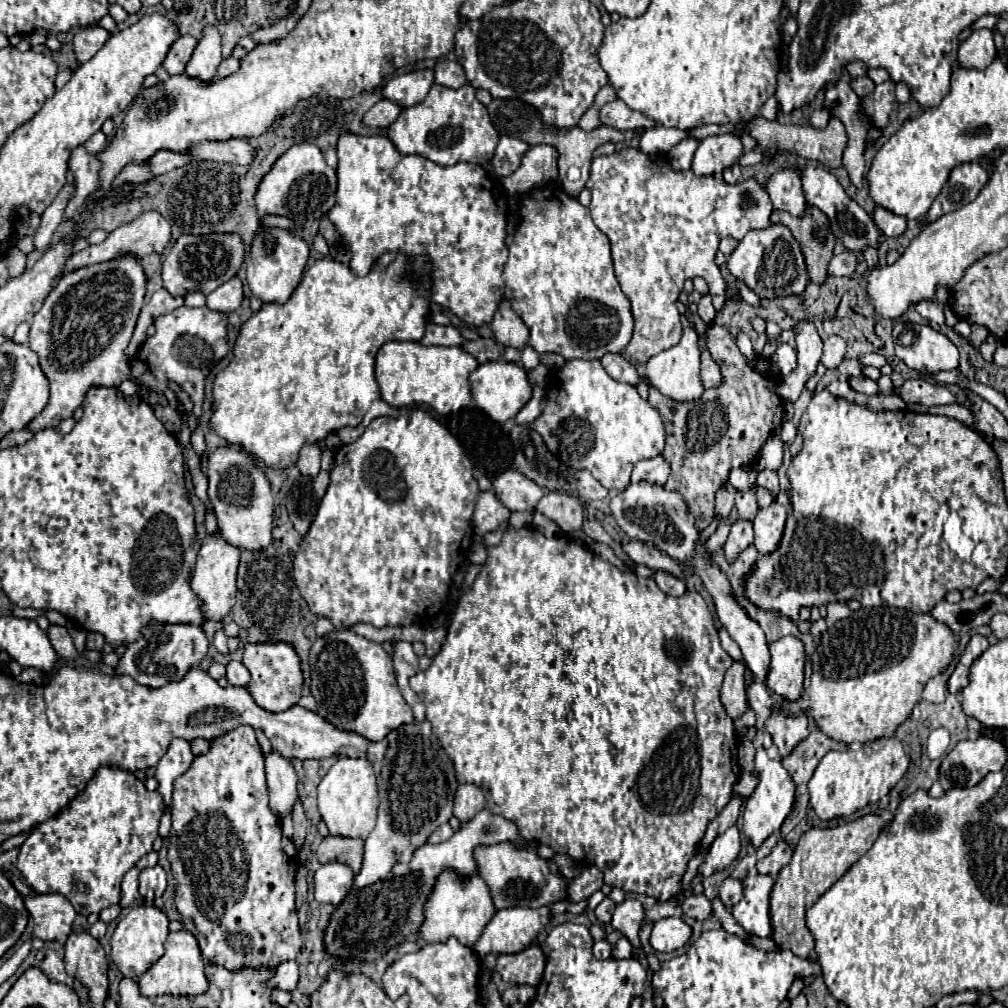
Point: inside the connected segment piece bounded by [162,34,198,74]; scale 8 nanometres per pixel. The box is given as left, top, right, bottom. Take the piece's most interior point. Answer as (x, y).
(179, 54)

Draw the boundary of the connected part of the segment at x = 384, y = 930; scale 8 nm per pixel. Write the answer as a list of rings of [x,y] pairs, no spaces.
[[[484,808],[470,822],[462,824],[462,828],[448,842],[434,846],[424,844],[414,852],[410,862],[396,864],[388,878],[346,896],[346,900],[332,914],[332,920],[324,934],[328,952],[338,958],[376,960],[382,954],[394,950],[408,934],[418,932],[418,926],[424,920],[424,902],[444,866],[454,868],[458,874],[472,876],[476,872],[476,862],[472,856],[474,848],[478,844],[498,844],[506,840],[520,842],[516,824]]]

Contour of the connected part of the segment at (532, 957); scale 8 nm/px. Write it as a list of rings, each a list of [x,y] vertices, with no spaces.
[[[536,944],[528,946],[518,954],[500,954],[496,958],[496,972],[502,976],[504,982],[538,986],[544,966],[546,966],[544,952]]]

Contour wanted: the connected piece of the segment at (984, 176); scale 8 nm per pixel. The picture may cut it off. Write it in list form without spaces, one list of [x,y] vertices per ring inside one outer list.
[[[966,162],[956,166],[950,172],[948,182],[944,184],[942,192],[936,196],[928,210],[928,222],[938,220],[940,216],[958,210],[960,206],[966,206],[972,202],[978,192],[986,186],[990,174],[978,164],[978,162]]]

